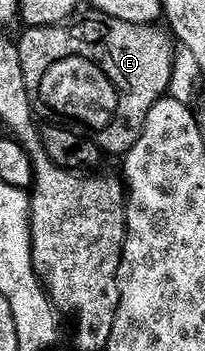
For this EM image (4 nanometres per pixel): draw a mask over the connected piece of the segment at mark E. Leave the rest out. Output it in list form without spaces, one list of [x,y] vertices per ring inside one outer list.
[[[103,16],[98,20],[98,23],[80,22],[70,29],[66,26],[27,27],[16,42],[21,72],[26,90],[32,94],[48,68],[60,60],[82,58],[97,63],[104,76],[112,80],[112,88],[116,88],[116,112],[104,132],[96,132],[92,137],[103,155],[125,156],[141,136],[152,104],[167,97],[173,80],[176,50],[170,47],[171,35],[165,29],[157,30],[157,25],[132,24]]]

